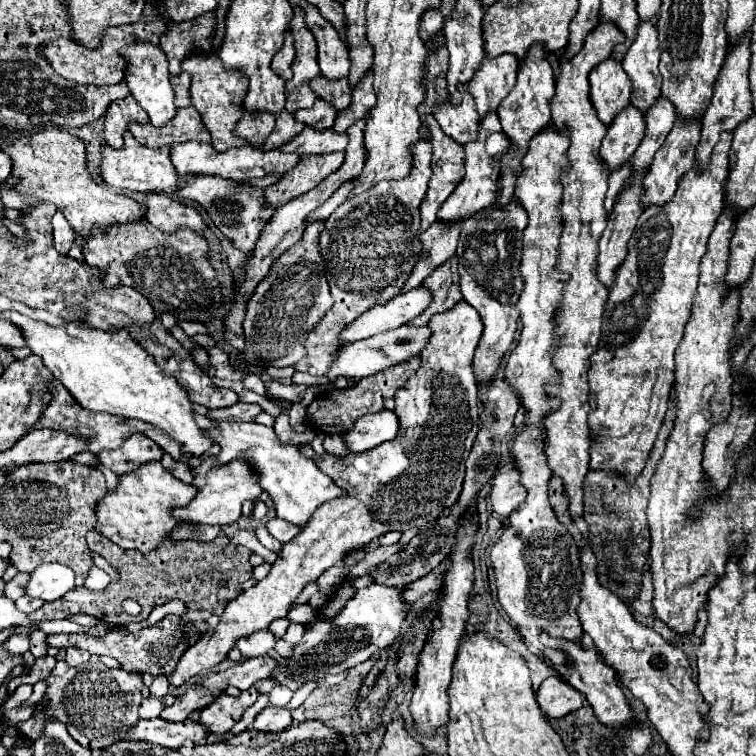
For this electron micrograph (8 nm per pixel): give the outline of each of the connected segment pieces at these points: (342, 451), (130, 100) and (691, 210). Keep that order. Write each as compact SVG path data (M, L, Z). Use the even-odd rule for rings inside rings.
M327 435L325 441L323 441L323 447L325 447L325 451L327 451L329 455L333 455L333 457L337 457L337 459L343 459L343 457L347 457L347 455L351 453L341 435Z
M132 96L113 103L105 113L105 139L113 149L123 147L123 133L129 129L129 123L149 123L147 113Z
M723 133L713 149L707 167L693 165L679 181L677 193L665 205L651 205L637 221L635 233L627 245L627 257L615 271L615 281L609 287L607 307L597 351L591 355L589 369L589 427L591 427L591 469L619 471L627 483L641 473L657 431L669 407L669 389L675 373L675 349L683 341L685 325L691 317L693 297L699 283L699 261L705 253L713 225L723 213L723 181L729 173L729 149L733 133Z

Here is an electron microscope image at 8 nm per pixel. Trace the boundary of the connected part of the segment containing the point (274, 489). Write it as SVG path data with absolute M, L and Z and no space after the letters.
M219 421L219 431L207 431L215 443L223 447L219 453L219 461L227 463L235 457L247 457L255 469L259 469L261 475L261 487L271 495L275 503L277 517L303 527L311 519L317 507L321 507L327 501L333 501L337 497L343 497L345 491L337 487L331 477L327 477L313 459L307 459L301 455L301 451L293 445L283 445L273 427L265 427L259 423L223 423Z

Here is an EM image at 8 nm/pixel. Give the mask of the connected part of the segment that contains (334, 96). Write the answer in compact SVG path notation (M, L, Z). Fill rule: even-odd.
M317 75L315 79L311 79L311 89L317 97L329 101L331 105L335 105L335 109L345 109L351 103L351 89L347 85L345 77L339 79L327 79L323 75Z

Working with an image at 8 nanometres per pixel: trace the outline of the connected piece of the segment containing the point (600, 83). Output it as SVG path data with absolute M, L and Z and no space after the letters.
M613 57L601 61L591 73L589 73L589 97L595 105L597 117L609 125L613 117L629 105L631 97L631 79L623 71L621 63Z

